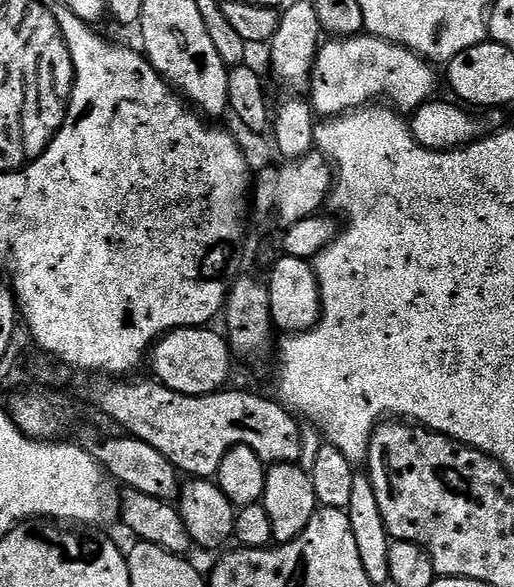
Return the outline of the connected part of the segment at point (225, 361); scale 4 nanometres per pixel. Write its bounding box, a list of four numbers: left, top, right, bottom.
[149,328,233,396]

